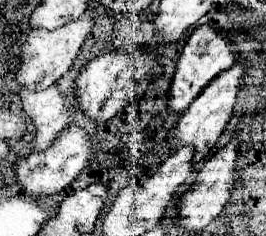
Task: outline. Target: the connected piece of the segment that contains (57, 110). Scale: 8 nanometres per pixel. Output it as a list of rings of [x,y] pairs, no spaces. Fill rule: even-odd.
[[[56,85],[42,91],[20,89],[18,95],[22,99],[22,111],[34,125],[34,139],[30,149],[44,151],[54,141],[54,137],[68,127],[72,105],[68,105]]]

